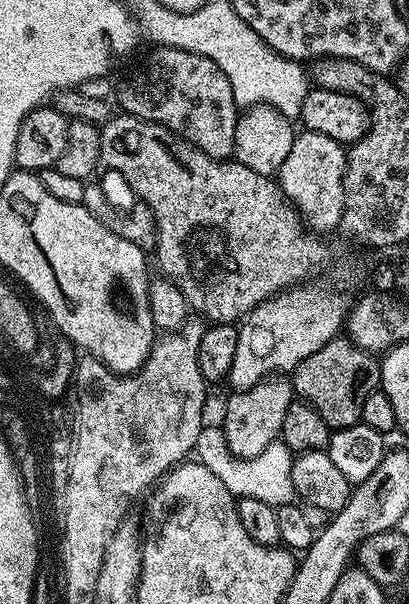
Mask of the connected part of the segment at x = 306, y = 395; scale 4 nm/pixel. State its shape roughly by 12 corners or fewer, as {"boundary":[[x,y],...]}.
{"boundary":[[342,335],[292,370],[330,430],[359,424],[380,361]]}

